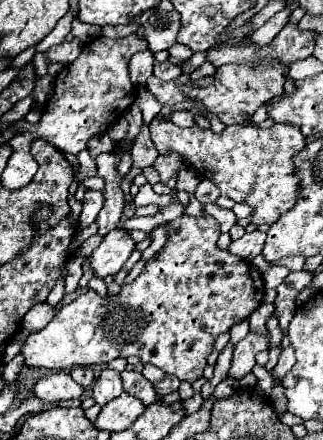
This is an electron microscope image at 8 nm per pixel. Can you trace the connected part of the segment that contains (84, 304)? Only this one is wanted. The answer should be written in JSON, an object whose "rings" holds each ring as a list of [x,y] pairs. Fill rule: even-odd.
{"rings":[[[180,216],[168,226],[168,240],[144,266],[144,272],[132,284],[124,284],[122,292],[114,298],[100,298],[96,292],[86,290],[74,302],[62,306],[62,310],[38,332],[32,332],[20,346],[24,356],[24,366],[46,368],[46,370],[66,370],[72,366],[108,364],[114,358],[138,356],[142,364],[154,364],[166,374],[174,374],[180,382],[194,382],[202,376],[206,368],[206,358],[214,350],[214,340],[218,334],[230,330],[234,324],[246,320],[262,302],[264,280],[260,270],[230,254],[220,250],[216,240],[220,236],[220,224],[208,216]],[[86,330],[92,334],[86,342]]]}

